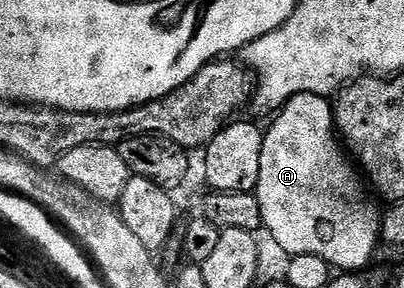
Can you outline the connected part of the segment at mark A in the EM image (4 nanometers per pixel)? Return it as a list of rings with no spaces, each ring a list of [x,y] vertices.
[[[299,94],[280,109],[278,116],[281,117],[274,122],[273,129],[270,132],[266,131],[261,141],[261,157],[255,187],[264,231],[267,230],[274,242],[283,251],[289,252],[290,257],[303,254],[318,256],[341,272],[368,269],[374,263],[373,251],[379,247],[382,217],[365,201],[365,192],[361,189],[362,177],[358,169],[347,159],[335,135],[330,101],[315,94]]]

